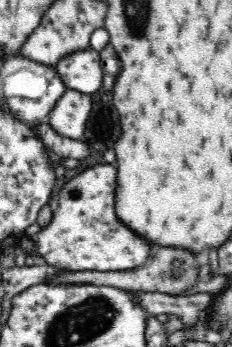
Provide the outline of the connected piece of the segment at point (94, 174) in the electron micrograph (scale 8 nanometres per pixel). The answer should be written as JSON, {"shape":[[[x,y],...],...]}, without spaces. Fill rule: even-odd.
{"shape":[[[99,163],[70,179],[59,192],[58,207],[48,226],[35,236],[38,252],[46,265],[70,272],[82,270],[130,270],[150,258],[150,244],[122,224],[114,212],[116,166]]]}

